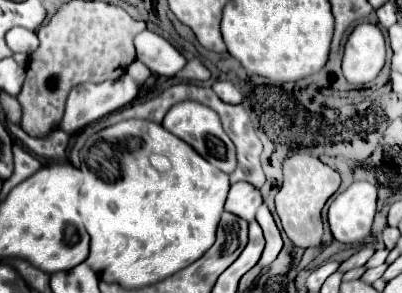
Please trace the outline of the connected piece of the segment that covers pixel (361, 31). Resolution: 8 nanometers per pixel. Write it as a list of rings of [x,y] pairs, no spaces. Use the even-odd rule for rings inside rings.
[[[361,23],[353,29],[343,51],[343,75],[349,83],[373,81],[385,65],[385,37],[377,25]]]

